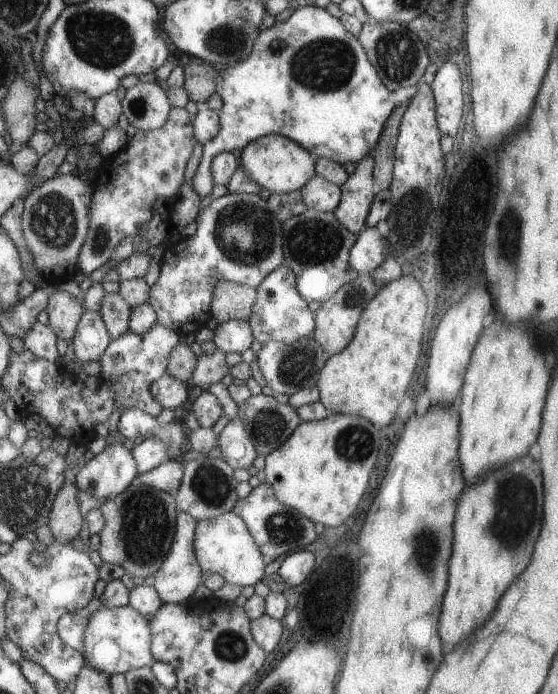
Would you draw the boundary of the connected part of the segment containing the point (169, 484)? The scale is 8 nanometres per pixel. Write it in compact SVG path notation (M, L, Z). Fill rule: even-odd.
M169 458L169 460L156 466L153 470L144 472L143 474L139 473L135 479L140 483L176 495L180 490L184 477L184 469L180 463L180 459Z

